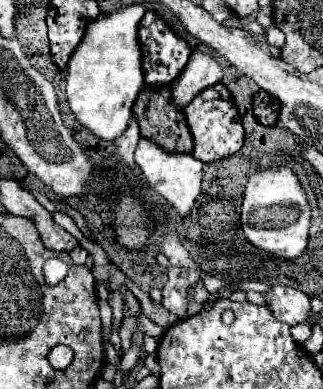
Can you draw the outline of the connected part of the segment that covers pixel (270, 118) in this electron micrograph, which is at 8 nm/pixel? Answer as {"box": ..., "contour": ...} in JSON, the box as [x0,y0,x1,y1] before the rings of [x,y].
{"box":[252,91,280,125],"contour":[[[258,91],[252,97],[252,107],[254,107],[254,117],[262,123],[262,125],[276,125],[278,121],[278,113],[280,113],[280,101],[276,101],[276,97],[272,97],[266,91]]]}

